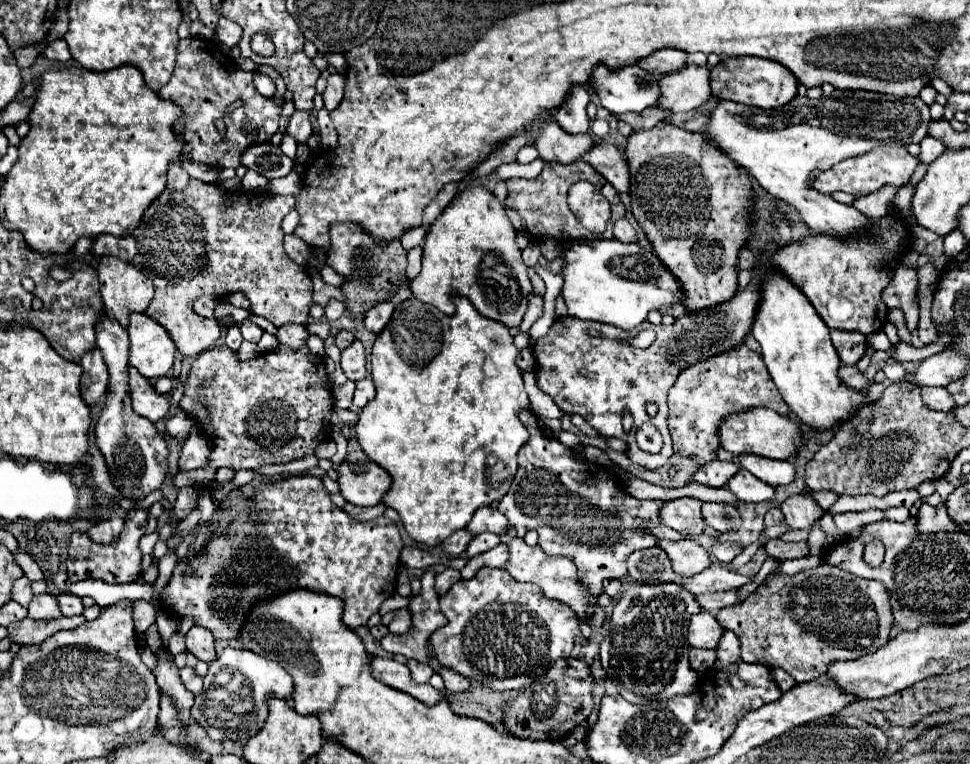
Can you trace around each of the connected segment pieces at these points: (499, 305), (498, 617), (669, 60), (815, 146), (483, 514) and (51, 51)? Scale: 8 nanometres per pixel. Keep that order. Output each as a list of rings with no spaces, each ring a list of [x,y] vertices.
[[[476,185],[456,193],[438,219],[426,229],[422,271],[410,281],[414,297],[438,307],[442,313],[454,313],[450,297],[460,293],[468,297],[484,317],[504,321],[508,327],[520,325],[528,307],[532,283],[514,237],[516,229],[492,191]]]
[[[482,567],[472,579],[460,579],[446,595],[440,597],[440,611],[448,623],[430,635],[436,659],[440,657],[440,665],[468,681],[476,681],[496,691],[526,689],[536,677],[542,677],[554,661],[570,657],[576,639],[582,637],[580,621],[568,605],[544,597],[540,587],[534,583],[518,583],[506,569]]]
[[[658,49],[652,55],[640,59],[638,65],[650,73],[668,75],[668,73],[680,71],[686,65],[686,59],[688,59],[688,53],[680,49]]]
[[[834,91],[830,97],[822,95],[820,99],[810,97],[794,97],[790,105],[780,109],[756,109],[748,107],[736,101],[720,101],[720,105],[714,109],[708,133],[706,137],[718,145],[732,161],[740,163],[750,175],[756,177],[756,181],[778,199],[788,201],[794,205],[802,219],[808,223],[810,233],[828,233],[834,237],[852,235],[858,231],[864,231],[864,225],[868,225],[866,217],[856,211],[852,205],[844,205],[834,201],[828,195],[822,195],[812,187],[812,177],[820,175],[824,169],[830,169],[834,163],[840,163],[844,159],[862,155],[866,151],[872,151],[876,147],[906,147],[910,143],[920,143],[928,133],[930,125],[930,107],[920,97],[894,97],[884,93],[872,93],[872,91]]]
[[[482,507],[474,513],[472,521],[466,525],[466,531],[470,535],[480,535],[484,531],[492,531],[492,533],[500,535],[506,531],[506,525],[508,525],[508,519],[498,509]]]
[[[56,39],[56,41],[50,41],[44,49],[44,57],[52,59],[52,61],[68,61],[70,59],[70,51],[68,51],[68,45],[64,39]]]

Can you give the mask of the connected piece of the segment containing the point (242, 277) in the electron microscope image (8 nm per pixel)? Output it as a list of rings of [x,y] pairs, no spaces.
[[[190,179],[190,185],[184,191],[170,193],[168,189],[148,207],[144,213],[142,223],[134,229],[128,237],[114,237],[114,235],[98,235],[92,245],[92,253],[102,255],[114,255],[118,259],[124,259],[132,265],[136,265],[140,271],[144,271],[154,287],[156,295],[148,307],[148,315],[156,319],[164,329],[168,329],[170,337],[174,337],[174,343],[182,355],[196,357],[198,353],[214,347],[216,339],[220,337],[220,325],[188,325],[188,315],[192,315],[192,303],[196,295],[214,295],[216,299],[222,299],[224,293],[236,293],[242,291],[250,303],[252,313],[266,317],[276,327],[286,323],[306,323],[308,311],[312,301],[312,281],[310,275],[304,271],[304,267],[296,265],[284,251],[284,231],[282,231],[282,219],[288,211],[294,209],[294,197],[284,195],[270,195],[266,191],[254,193],[254,191],[228,191],[226,199],[220,193],[216,185],[202,183],[198,179]]]

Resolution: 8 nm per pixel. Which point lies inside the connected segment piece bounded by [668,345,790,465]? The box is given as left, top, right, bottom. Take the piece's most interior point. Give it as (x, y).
(705, 393)

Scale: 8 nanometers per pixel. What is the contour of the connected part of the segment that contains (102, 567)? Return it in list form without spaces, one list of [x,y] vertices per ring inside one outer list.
[[[148,511],[128,513],[122,535],[116,541],[112,541],[110,545],[96,545],[86,533],[74,533],[72,541],[70,541],[70,553],[68,553],[70,559],[66,561],[68,579],[72,583],[78,583],[82,579],[100,579],[106,583],[130,583],[130,581],[134,581],[142,571],[140,569],[142,553],[138,549],[138,541],[144,535],[146,521],[148,521]]]

